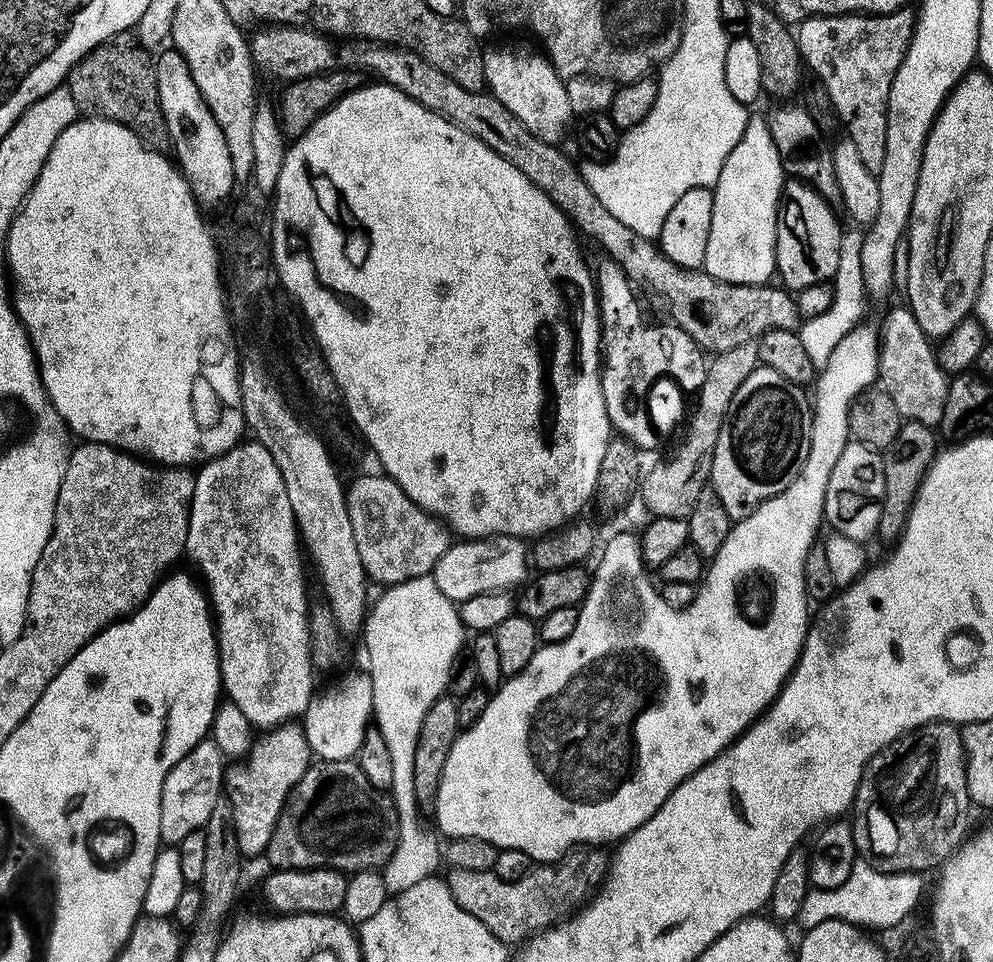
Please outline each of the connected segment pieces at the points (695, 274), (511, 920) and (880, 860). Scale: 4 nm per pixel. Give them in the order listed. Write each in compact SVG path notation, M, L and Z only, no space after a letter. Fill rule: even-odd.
M264 26L261 32L256 32L251 34L250 36L250 45L251 45L251 52L252 52L252 60L255 64L255 67L259 69L262 73L269 72L272 76L277 76L280 79L280 82L291 82L294 80L299 80L301 76L319 76L322 72L334 72L337 70L355 70L357 72L363 72L365 74L371 74L371 72L377 72L379 79L383 81L383 83L389 84L392 88L397 88L399 92L402 94L406 94L411 100L414 102L418 102L422 106L426 106L426 110L430 110L434 114L438 114L442 118L446 118L451 122L451 124L458 125L459 128L462 130L466 130L471 134L474 138L478 138L485 144L487 148L490 150L494 150L498 155L502 158L506 158L506 162L510 162L514 166L518 166L518 170L522 170L522 174L526 174L526 178L530 178L530 182L534 182L534 186L538 186L542 189L542 191L548 195L554 203L560 207L565 214L568 215L569 221L581 233L584 232L588 236L593 236L594 239L597 240L598 243L601 244L602 247L605 248L605 252L609 259L612 259L616 265L619 266L620 269L628 276L629 280L632 281L633 285L641 293L642 291L648 295L648 300L650 303L653 304L654 307L657 308L660 312L665 312L667 319L671 321L671 323L675 324L677 328L681 328L683 332L686 334L690 334L690 338L694 338L694 342L700 347L705 353L708 354L719 354L721 352L725 352L726 350L734 350L734 346L742 346L743 344L750 344L756 341L759 341L760 337L764 335L764 333L769 332L770 330L774 330L775 328L786 328L789 327L793 322L792 319L797 319L797 310L796 310L796 302L795 299L783 287L777 286L777 288L772 288L773 285L771 283L766 284L727 284L726 282L722 282L721 280L715 280L710 273L703 271L698 268L682 268L675 264L674 262L670 262L670 258L666 258L663 252L660 251L659 247L649 237L646 236L639 236L638 234L634 234L634 230L630 230L628 227L625 226L622 222L618 222L618 218L614 218L614 214L610 214L610 210L606 210L606 206L602 206L602 202L598 202L598 198L594 198L594 190L590 190L590 186L587 182L584 181L584 177L581 174L581 171L578 168L575 168L574 165L571 164L570 161L567 160L566 157L563 156L562 153L559 151L561 150L557 145L554 144L547 144L546 142L542 142L535 136L534 134L530 134L530 130L526 130L526 126L522 126L522 122L518 122L518 118L514 118L514 114L510 114L510 110L506 110L506 106L502 106L502 102L498 102L498 98L494 98L492 93L485 90L483 92L471 92L470 90L466 90L466 86L458 86L458 82L454 82L454 78L450 78L450 74L442 74L442 70L438 70L438 66L430 66L430 62L426 62L426 58L422 58L418 54L414 54L410 50L406 50L405 48L393 48L387 44L381 44L379 42L344 42L348 44L339 44L341 41L339 39L333 38L319 30L313 30L311 27L308 28L300 28L304 26Z
M596 846L581 847L555 862L534 866L520 880L503 880L493 871L453 868L447 873L446 883L454 902L458 902L466 914L474 914L474 918L478 918L478 922L494 934L494 938L506 945L516 946L529 936L573 915L593 895L594 890L599 889L610 863L609 857L600 852L603 851Z
M939 720L933 724L923 724L921 728L916 728L912 732L907 732L905 736L899 736L894 742L890 742L873 759L871 765L862 774L860 785L856 791L854 801L854 813L856 820L852 824L852 833L856 838L857 853L872 851L871 859L875 867L882 872L918 872L928 874L928 871L939 869L960 848L965 839L964 828L960 825L960 819L964 816L964 811L970 808L968 791L966 790L966 774L964 773L964 743L960 741L961 729L955 724L945 724Z

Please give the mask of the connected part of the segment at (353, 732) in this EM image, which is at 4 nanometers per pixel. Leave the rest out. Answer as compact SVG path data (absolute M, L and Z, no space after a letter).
M367 671L348 672L337 684L313 695L302 717L308 746L321 760L350 760L359 753L362 738L373 723L372 677Z

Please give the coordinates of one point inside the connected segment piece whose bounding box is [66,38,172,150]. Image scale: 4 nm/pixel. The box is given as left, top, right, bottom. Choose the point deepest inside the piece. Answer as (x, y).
(105, 83)

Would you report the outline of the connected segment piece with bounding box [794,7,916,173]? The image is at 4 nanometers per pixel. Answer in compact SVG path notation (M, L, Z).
M911 7L899 8L897 12L883 12L881 16L871 14L849 14L847 16L811 16L808 20L799 21L795 29L796 45L800 48L800 54L805 65L812 67L812 72L824 83L824 92L832 103L834 111L840 115L842 123L848 127L846 136L854 142L862 163L870 172L878 173L882 170L882 162L886 159L886 114L888 113L888 99L890 98L890 86L894 82L894 74L898 74L898 66L903 62L906 50L912 41L912 31L916 29L916 12Z

